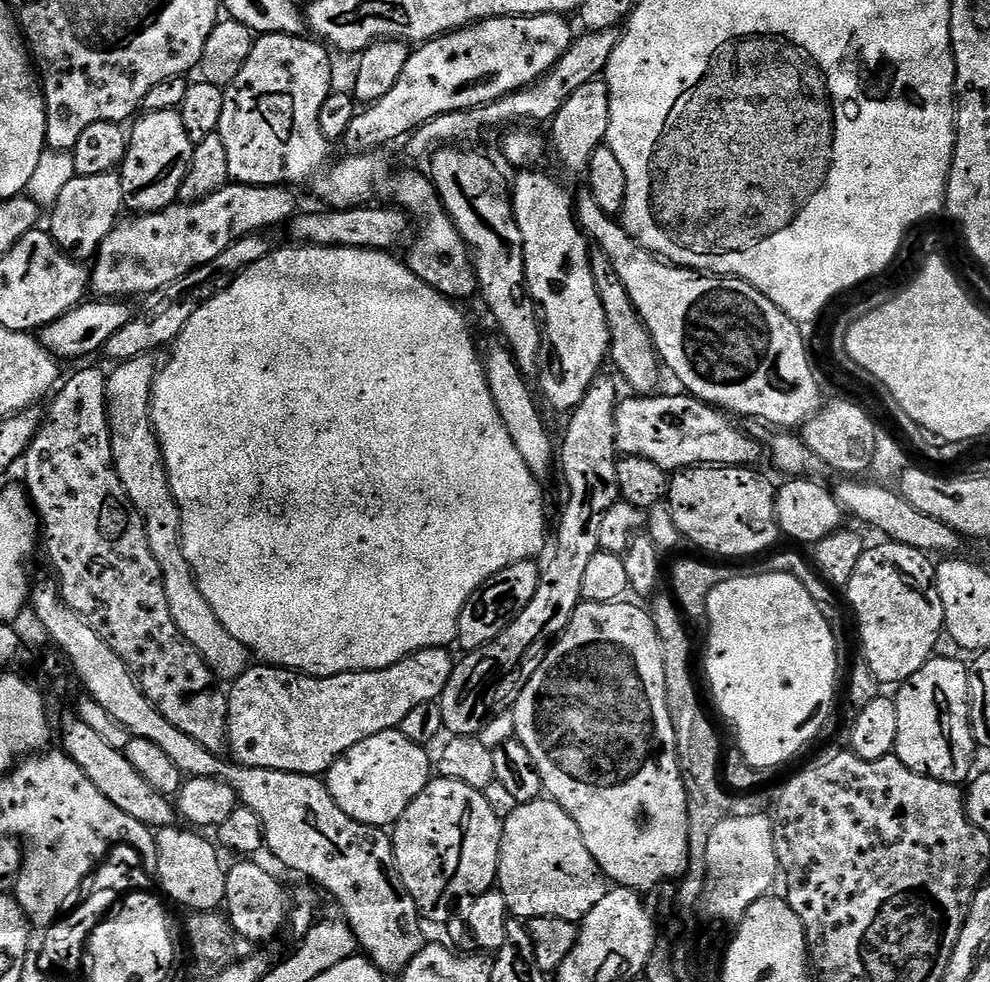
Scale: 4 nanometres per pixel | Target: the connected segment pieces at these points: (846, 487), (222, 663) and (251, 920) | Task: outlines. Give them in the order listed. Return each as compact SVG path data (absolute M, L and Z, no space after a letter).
M840 478L834 484L834 495L841 508L849 517L861 520L881 532L881 537L897 544L909 544L919 552L935 554L956 554L962 544L962 537L946 522L938 522L938 518L930 518L930 514L922 514L922 510L914 510L910 502L906 502L899 491L883 488L880 484L867 484L864 478Z
M151 352L138 358L121 360L108 377L108 423L112 425L112 458L116 473L132 499L134 507L144 519L150 550L162 570L166 586L166 602L170 602L170 614L178 622L178 630L202 654L208 667L221 681L231 682L250 667L250 653L228 625L218 622L218 614L210 610L210 602L202 598L202 590L196 585L196 575L186 562L180 545L180 511L168 485L164 459L156 431L152 428L152 387L158 371L157 357Z
M244 858L233 868L227 869L224 877L224 902L229 924L233 933L249 939L255 946L261 946L272 940L283 928L286 928L286 908L284 912L284 898L280 884L252 858Z

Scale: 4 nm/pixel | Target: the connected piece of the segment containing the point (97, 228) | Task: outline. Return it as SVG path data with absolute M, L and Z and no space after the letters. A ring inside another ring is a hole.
M116 172L76 175L63 188L62 194L58 194L58 202L50 209L52 216L50 235L59 248L74 254L75 259L81 262L88 262L95 257L96 251L102 246L110 230L114 230L124 211L122 182Z

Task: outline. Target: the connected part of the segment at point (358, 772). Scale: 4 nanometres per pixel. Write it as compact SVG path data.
M395 728L374 738L350 746L329 766L326 773L328 792L338 802L340 809L350 818L375 828L387 829L406 814L408 807L422 794L429 780L434 776L434 760L428 757L429 749L422 744L410 742L406 734Z

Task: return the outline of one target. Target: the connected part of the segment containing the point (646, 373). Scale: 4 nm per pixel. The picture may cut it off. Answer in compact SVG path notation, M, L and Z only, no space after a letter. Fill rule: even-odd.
M601 248L591 249L592 257L590 266L594 274L594 286L598 290L598 298L602 302L602 310L606 314L606 326L612 339L610 345L611 363L616 363L618 371L624 375L626 383L632 387L636 394L652 394L657 391L660 384L660 372L662 373L662 361L656 353L656 344L644 320L638 314L634 302L630 302L630 294L626 294L626 286L622 286L622 278L618 278L618 270L610 266L610 258Z

